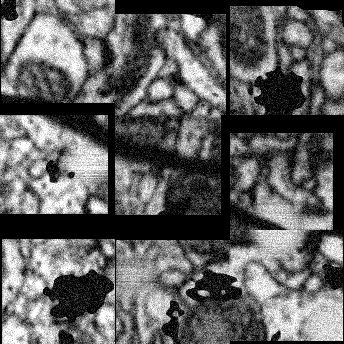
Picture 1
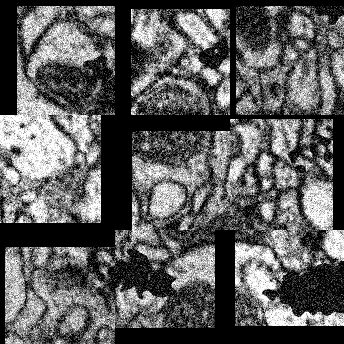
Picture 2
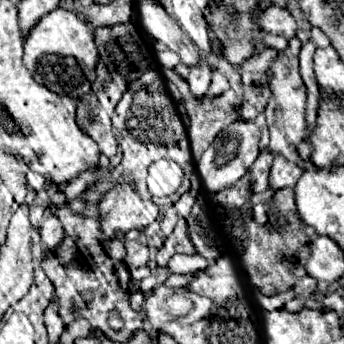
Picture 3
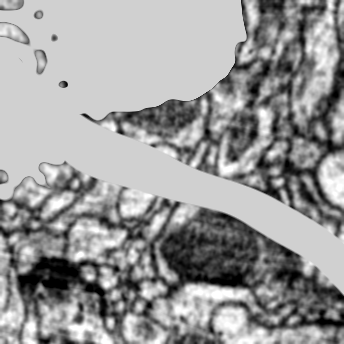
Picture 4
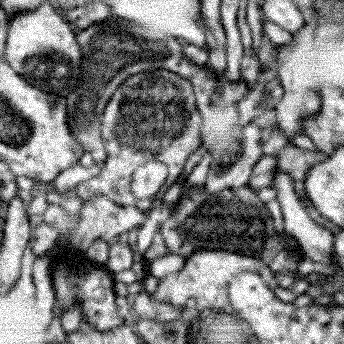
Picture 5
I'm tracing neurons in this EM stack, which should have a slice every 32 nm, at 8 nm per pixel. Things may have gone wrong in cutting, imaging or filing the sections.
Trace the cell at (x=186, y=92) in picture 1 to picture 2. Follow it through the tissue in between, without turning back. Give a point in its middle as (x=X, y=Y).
(x=212, y=79)

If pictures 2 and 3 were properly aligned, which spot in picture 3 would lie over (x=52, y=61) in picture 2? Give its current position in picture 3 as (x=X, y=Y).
(x=50, y=51)

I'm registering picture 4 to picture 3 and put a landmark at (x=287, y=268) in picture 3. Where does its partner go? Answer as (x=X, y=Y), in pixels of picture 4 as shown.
(x=291, y=281)

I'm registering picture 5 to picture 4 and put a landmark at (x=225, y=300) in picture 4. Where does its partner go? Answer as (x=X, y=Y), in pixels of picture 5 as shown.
(x=243, y=271)

